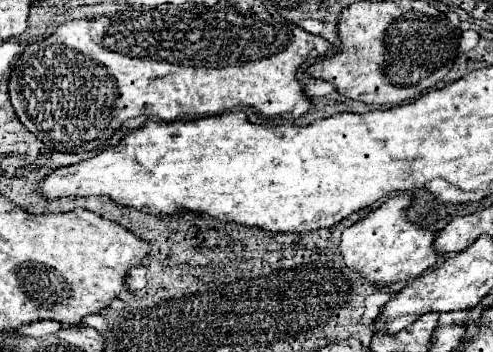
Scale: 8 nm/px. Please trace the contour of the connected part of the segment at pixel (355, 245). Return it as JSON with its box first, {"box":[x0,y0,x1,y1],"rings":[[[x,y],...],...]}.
{"box":[339,194,437,286],"rings":[[[409,194],[393,196],[343,232],[339,250],[349,270],[355,270],[359,276],[367,278],[367,282],[387,286],[391,282],[407,282],[437,264],[437,250],[433,248],[435,234],[405,220],[403,210],[409,204]]]}

